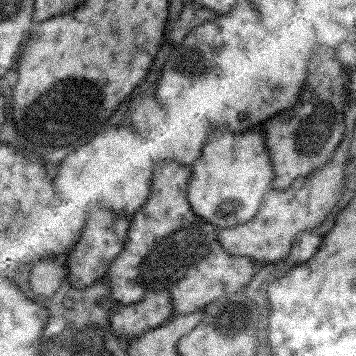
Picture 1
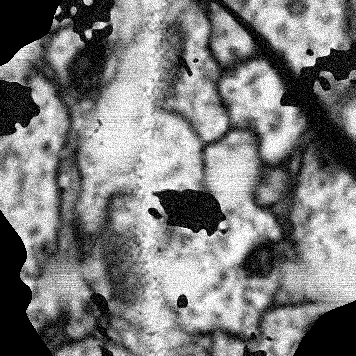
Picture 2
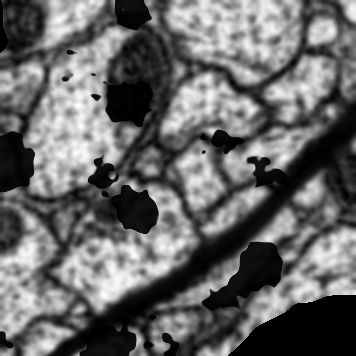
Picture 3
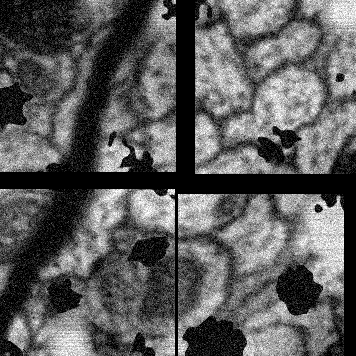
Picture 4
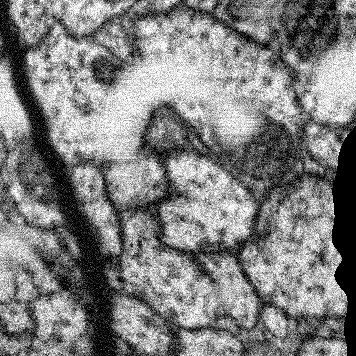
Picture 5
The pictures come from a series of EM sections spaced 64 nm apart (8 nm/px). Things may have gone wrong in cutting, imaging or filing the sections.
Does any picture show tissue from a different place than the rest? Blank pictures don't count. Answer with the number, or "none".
none

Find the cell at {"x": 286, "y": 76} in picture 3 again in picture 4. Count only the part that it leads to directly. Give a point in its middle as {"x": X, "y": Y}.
{"x": 300, "y": 41}

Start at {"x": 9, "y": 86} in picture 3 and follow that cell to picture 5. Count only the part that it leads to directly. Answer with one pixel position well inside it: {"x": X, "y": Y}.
{"x": 245, "y": 8}

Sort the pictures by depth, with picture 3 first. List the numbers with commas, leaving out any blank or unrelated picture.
3, 1, 2, 5, 4

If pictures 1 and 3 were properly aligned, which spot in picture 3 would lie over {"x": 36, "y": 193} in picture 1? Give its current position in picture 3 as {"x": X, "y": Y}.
{"x": 228, "y": 46}

